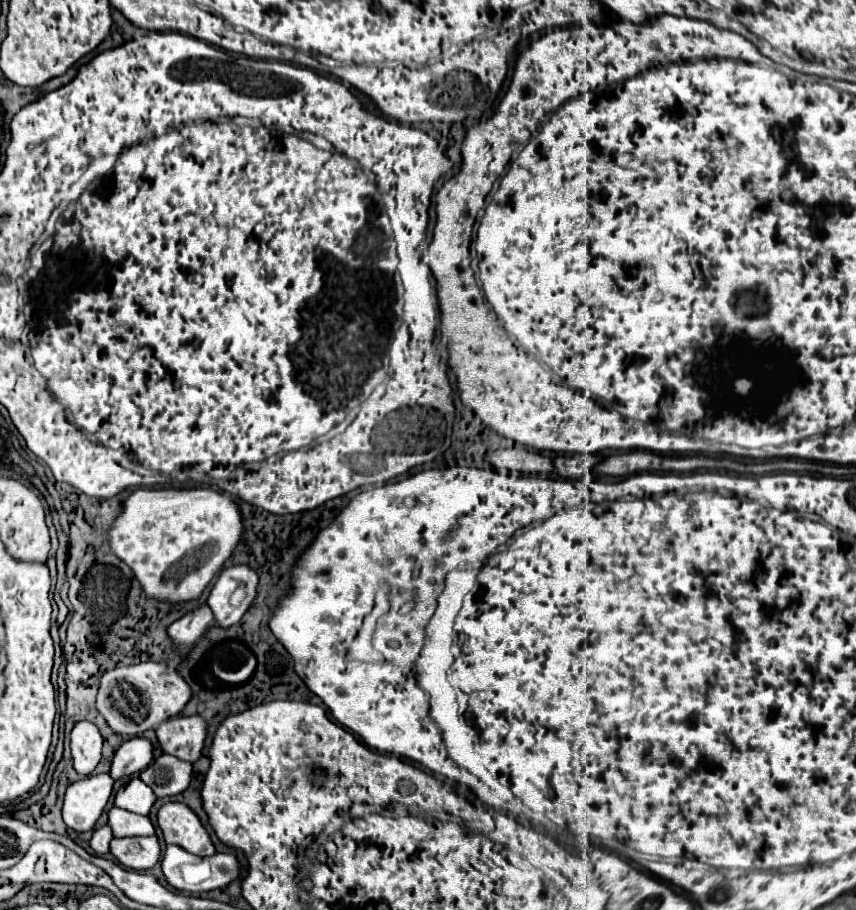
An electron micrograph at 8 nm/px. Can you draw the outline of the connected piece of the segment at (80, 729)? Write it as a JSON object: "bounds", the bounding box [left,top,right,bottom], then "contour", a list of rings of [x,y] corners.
{"bounds":[71,722,103,776],"contour":[[[77,722],[71,730],[71,760],[73,768],[81,776],[89,776],[97,762],[101,760],[101,746],[103,738],[95,724],[91,722]]]}

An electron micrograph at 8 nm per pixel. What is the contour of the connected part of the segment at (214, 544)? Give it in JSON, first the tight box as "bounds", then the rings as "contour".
{"bounds":[107,488,245,604],"contour":[[[137,488],[121,506],[121,512],[115,516],[107,532],[107,544],[111,552],[133,570],[145,596],[157,602],[177,604],[199,600],[207,584],[221,572],[245,536],[245,522],[239,504],[228,493],[211,488]]]}

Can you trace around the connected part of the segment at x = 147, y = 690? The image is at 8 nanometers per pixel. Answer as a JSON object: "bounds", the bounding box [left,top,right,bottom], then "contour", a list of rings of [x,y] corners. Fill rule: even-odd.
{"bounds":[95,662,189,736],"contour":[[[143,662],[105,672],[99,684],[95,708],[115,734],[139,736],[149,728],[157,728],[163,720],[177,716],[189,698],[189,684],[173,668],[159,662]]]}

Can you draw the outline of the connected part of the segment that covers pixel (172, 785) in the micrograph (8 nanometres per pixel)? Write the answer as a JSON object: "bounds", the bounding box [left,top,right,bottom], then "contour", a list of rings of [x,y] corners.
{"bounds":[139,754,191,798],"contour":[[[163,754],[155,758],[139,776],[153,788],[153,794],[157,798],[175,796],[187,790],[191,782],[191,764]]]}

